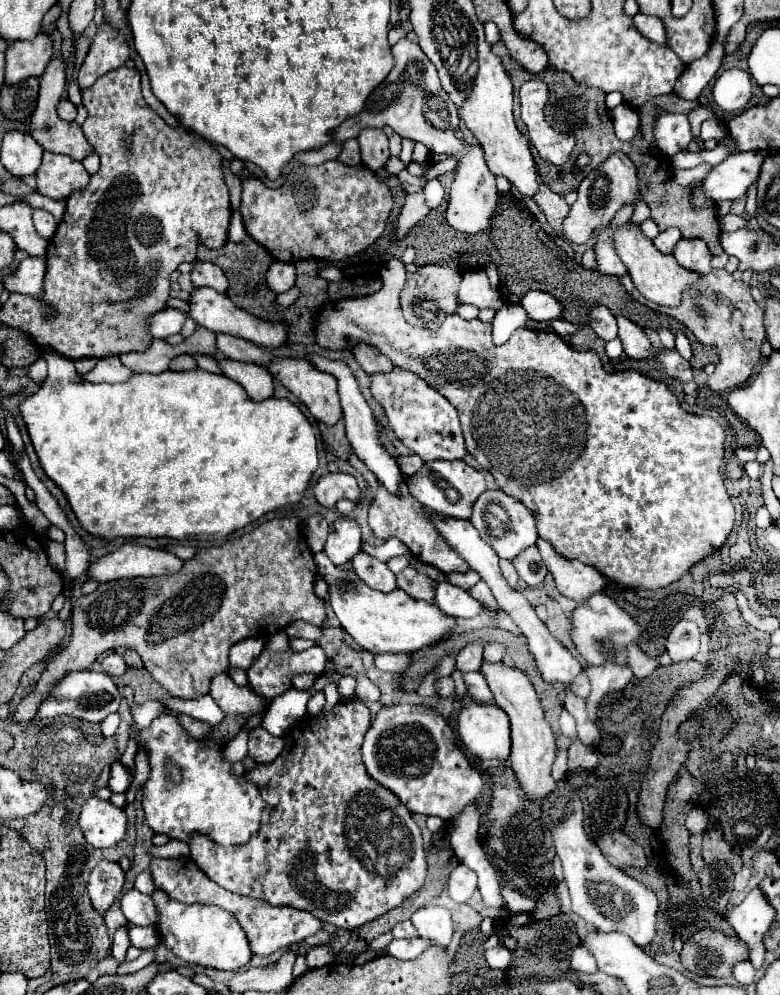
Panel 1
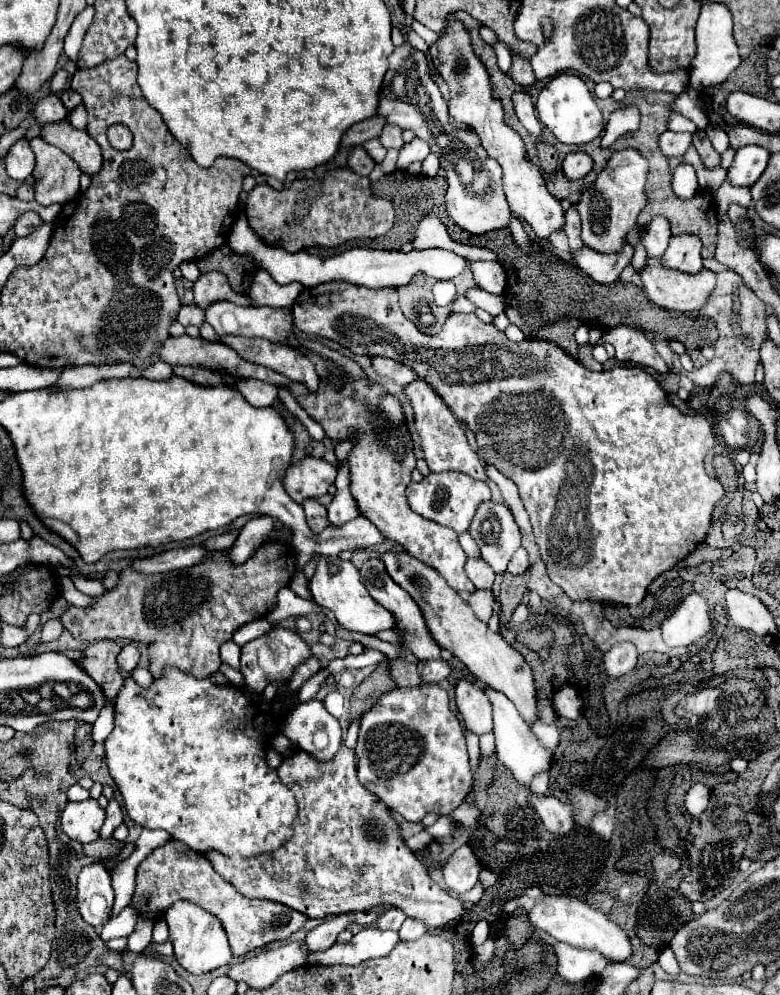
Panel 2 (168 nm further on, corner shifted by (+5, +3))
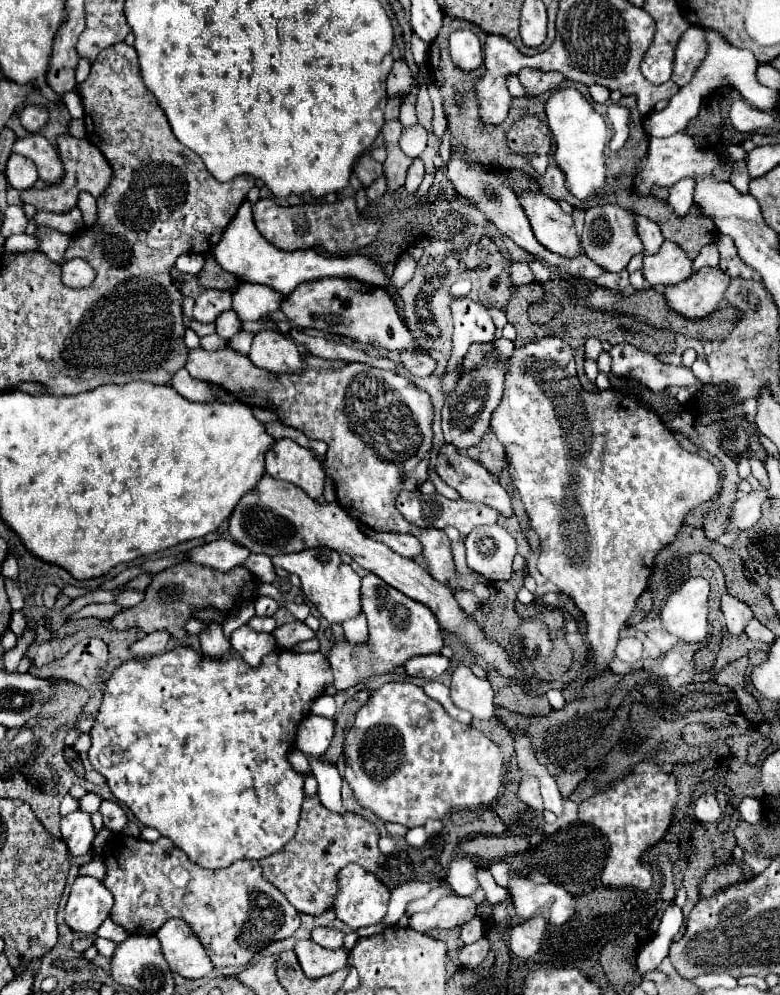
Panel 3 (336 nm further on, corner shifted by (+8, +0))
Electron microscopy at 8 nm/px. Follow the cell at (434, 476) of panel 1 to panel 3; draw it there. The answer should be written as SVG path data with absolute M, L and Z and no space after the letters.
M401 491L401 495L397 497L397 509L407 517L409 523L417 527L435 527L435 529L455 527L463 537L469 535L469 531L479 525L497 521L497 511L491 511L491 507L485 507L485 503L471 503L463 497L453 501L437 491L433 495L423 495L421 491Z

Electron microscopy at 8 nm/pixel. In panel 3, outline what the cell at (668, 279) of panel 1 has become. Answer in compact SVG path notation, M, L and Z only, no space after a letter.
M703 267L683 283L659 289L673 311L679 311L679 315L689 319L701 319L717 309L729 279L731 277L725 275L719 267Z

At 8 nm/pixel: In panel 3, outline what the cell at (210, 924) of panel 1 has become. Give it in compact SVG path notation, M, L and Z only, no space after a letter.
M169 919L157 931L157 939L161 941L163 957L167 959L171 971L187 979L199 979L213 971L207 949L199 943L199 937L195 937L183 919Z

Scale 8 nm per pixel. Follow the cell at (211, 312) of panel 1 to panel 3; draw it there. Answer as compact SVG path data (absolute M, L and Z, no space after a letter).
M229 309L217 317L215 325L217 325L217 335L221 339L231 339L241 329L241 319L235 317L233 309Z

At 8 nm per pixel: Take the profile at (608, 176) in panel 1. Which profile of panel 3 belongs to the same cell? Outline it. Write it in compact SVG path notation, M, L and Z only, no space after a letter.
M595 205L585 209L585 229L581 235L581 245L585 255L601 265L605 271L621 271L627 267L635 253L643 251L643 243L635 231L635 213L619 205Z

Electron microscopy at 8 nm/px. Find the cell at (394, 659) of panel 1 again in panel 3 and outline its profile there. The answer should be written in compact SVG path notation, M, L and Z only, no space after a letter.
M295 621L295 623L285 623L281 627L277 627L273 631L277 643L281 649L291 649L295 643L299 641L307 641L307 639L313 639L317 633L313 629L309 629L305 623L301 621Z

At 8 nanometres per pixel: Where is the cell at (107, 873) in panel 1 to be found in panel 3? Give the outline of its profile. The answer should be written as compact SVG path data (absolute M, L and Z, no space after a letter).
M77 875L67 907L65 921L73 931L95 933L99 925L109 917L113 907L113 895L95 877Z

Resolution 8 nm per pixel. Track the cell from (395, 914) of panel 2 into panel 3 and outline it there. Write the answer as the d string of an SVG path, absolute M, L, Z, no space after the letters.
M351 863L339 871L339 893L335 897L333 911L335 911L337 919L341 919L351 929L377 925L383 921L383 917L387 913L387 903L389 903L387 891L389 889L383 883L379 883L373 875L369 875L363 867Z

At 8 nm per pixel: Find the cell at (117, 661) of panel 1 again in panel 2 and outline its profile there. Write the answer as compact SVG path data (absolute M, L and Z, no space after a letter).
M134 642L126 644L126 646L122 648L122 652L118 654L118 666L120 666L122 670L126 670L126 672L132 672L132 670L136 668L138 660L140 660L140 650L138 650L138 646L136 646Z

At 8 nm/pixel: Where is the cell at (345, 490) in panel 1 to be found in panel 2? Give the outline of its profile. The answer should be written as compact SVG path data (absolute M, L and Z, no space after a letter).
M304 456L292 462L282 478L288 496L296 502L306 498L318 498L328 492L328 486L336 480L336 466L316 456Z

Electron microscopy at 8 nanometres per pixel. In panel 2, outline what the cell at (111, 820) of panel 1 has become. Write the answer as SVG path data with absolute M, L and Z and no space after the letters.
M98 800L68 802L62 812L62 830L66 836L78 842L94 842L100 838L100 828L106 812L100 808Z

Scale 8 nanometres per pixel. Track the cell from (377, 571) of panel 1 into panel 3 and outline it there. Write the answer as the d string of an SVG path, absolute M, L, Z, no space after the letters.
M375 573L363 577L361 587L361 607L369 623L369 645L367 647L353 647L347 641L337 643L329 651L329 663L335 675L333 687L335 691L343 691L347 687L357 685L359 681L371 675L391 673L393 667L403 665L407 659L417 655L439 653L443 647L443 637L439 623L429 607L417 603L403 595L401 591L393 589L391 585L383 583Z

